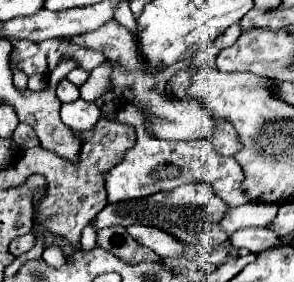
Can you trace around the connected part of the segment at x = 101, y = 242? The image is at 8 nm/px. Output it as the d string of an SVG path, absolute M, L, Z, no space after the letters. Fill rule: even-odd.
M114 226L114 228L104 228L98 232L96 236L96 244L98 248L104 248L108 252L114 252L114 256L122 258L122 262L126 264L140 264L144 260L156 262L156 264L164 264L164 260L150 252L148 248L142 248L128 232L124 226Z

